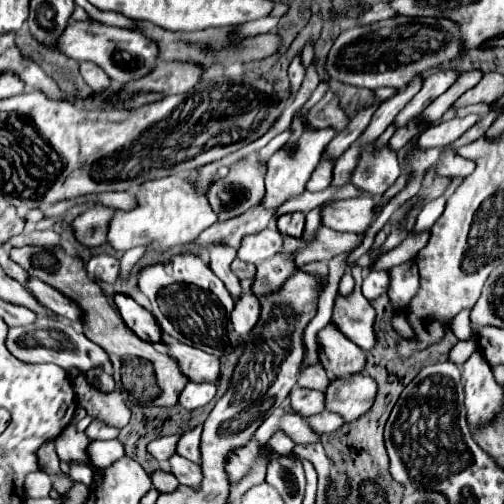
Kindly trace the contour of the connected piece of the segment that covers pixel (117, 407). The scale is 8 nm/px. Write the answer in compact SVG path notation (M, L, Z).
M83 375L73 381L77 405L81 405L91 419L97 419L109 427L123 429L131 419L131 409L125 405L125 397L119 389L113 393L101 393L91 387Z

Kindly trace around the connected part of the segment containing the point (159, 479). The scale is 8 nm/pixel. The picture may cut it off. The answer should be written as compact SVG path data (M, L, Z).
M155 471L155 473L151 475L151 481L153 481L155 489L161 491L161 493L171 493L171 491L175 491L175 487L179 485L179 481L175 479L175 475L163 473L163 471Z

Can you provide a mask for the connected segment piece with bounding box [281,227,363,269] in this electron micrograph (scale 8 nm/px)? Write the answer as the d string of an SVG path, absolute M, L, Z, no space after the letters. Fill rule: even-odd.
M319 227L319 231L315 231L315 235L313 235L313 241L305 241L303 237L295 239L289 235L283 237L281 253L293 255L295 269L299 269L313 261L327 263L335 255L359 247L361 241L363 241L363 235L339 233L339 231L331 231L327 227Z

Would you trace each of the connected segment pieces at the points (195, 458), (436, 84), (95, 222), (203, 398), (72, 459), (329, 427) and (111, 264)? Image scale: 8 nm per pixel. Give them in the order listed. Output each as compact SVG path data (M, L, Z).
M201 425L185 431L177 441L177 453L193 463L201 463L199 455L199 439L201 439Z
M447 69L447 71L435 71L431 75L427 75L425 83L423 83L423 89L415 95L415 99L411 99L411 103L407 103L407 107L397 115L395 123L397 127L405 125L409 119L417 117L433 99L437 99L441 93L445 93L453 83L455 79L459 77L459 73L455 69Z
M105 205L89 207L73 223L75 237L87 247L97 247L97 245L107 243L107 237L105 237L107 235L107 223L111 221L113 211L115 211L113 207L105 207Z
M189 381L179 395L179 403L185 409L197 409L197 407L207 405L213 399L215 391L217 391L217 387L213 383L193 383L193 381Z
M68 425L55 439L56 453L65 463L81 463L93 471L93 475L101 473L87 453L90 441L84 432L78 432L74 425Z
M321 411L319 415L311 415L307 417L307 423L311 425L311 429L321 435L321 433L327 433L327 431L335 431L343 425L343 419L335 413L329 413L329 411Z
M111 253L93 255L85 267L87 267L87 273L97 281L113 283L119 277L119 261Z

